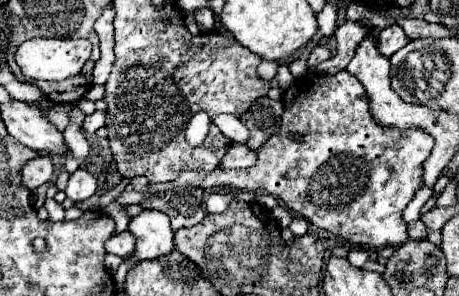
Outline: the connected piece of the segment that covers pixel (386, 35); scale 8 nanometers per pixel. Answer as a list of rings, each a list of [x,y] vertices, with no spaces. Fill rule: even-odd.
[[[389,26],[389,28],[381,30],[379,36],[377,36],[379,52],[381,52],[385,58],[391,58],[391,56],[393,56],[397,50],[401,50],[407,42],[409,42],[409,38],[405,36],[403,28],[399,28],[399,26]]]

